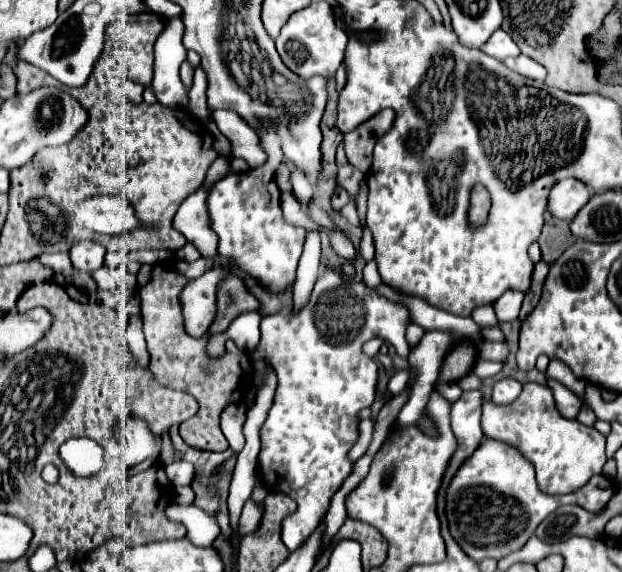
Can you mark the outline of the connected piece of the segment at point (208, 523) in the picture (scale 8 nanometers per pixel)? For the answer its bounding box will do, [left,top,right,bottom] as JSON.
[165,505,221,547]

